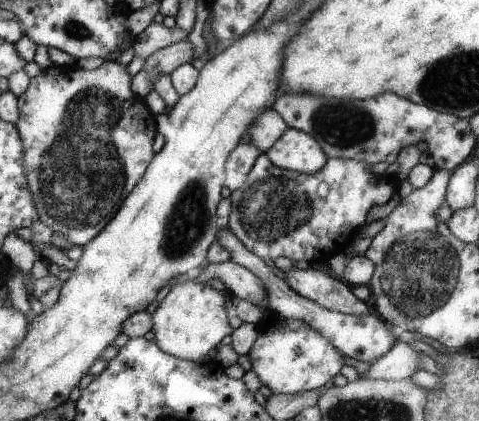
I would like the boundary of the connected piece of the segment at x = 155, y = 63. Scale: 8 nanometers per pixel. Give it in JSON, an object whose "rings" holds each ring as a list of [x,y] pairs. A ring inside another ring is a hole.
{"rings":[[[185,39],[155,51],[145,60],[143,69],[147,70],[154,84],[159,74],[170,74],[176,67],[187,62],[193,63],[195,59],[193,44]]]}

